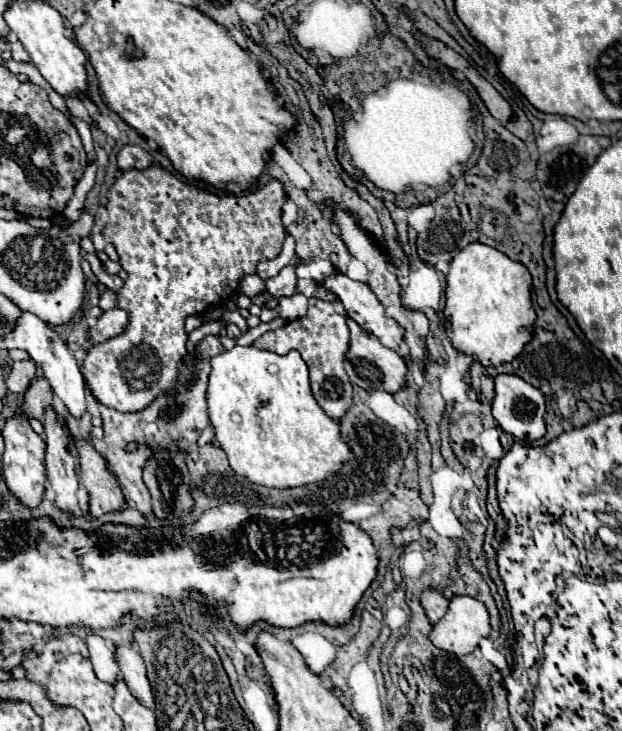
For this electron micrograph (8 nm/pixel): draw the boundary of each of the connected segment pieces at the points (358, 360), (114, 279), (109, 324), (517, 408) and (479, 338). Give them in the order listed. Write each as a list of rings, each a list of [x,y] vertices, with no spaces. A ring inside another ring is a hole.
[[[348,318],[348,328],[350,328],[350,346],[346,352],[346,374],[352,384],[364,388],[364,390],[386,390],[386,392],[396,392],[404,386],[406,382],[406,364],[404,358],[398,356],[394,350],[386,348],[376,336],[364,332],[354,320]]]
[[[96,268],[96,276],[98,276],[98,280],[100,280],[108,290],[118,290],[118,288],[122,288],[122,284],[124,284],[124,280],[122,280],[120,276],[108,276],[102,268],[100,268],[100,270]]]
[[[120,308],[102,312],[98,322],[88,330],[88,342],[90,344],[104,342],[104,340],[120,334],[126,328],[126,324],[128,324],[128,312],[124,312]],[[100,334],[102,334],[102,340],[100,340]]]
[[[498,374],[494,378],[492,416],[504,432],[520,440],[538,440],[546,432],[544,414],[546,414],[546,400],[538,388],[534,388],[532,384],[524,382],[520,376],[514,376],[514,374]]]
[[[474,242],[462,248],[446,274],[444,330],[454,350],[472,356],[482,366],[512,362],[532,338],[536,314],[530,304],[530,272],[520,262],[486,244]]]

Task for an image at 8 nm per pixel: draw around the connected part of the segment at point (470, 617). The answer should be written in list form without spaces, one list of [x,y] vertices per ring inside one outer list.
[[[454,596],[448,612],[432,626],[428,638],[436,648],[464,656],[470,654],[478,646],[480,638],[488,634],[490,620],[484,604],[470,596]]]

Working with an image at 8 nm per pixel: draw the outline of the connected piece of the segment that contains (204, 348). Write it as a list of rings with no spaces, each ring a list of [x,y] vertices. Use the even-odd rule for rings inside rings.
[[[218,336],[202,338],[202,342],[196,344],[196,350],[190,350],[180,364],[176,394],[170,398],[160,396],[140,412],[118,412],[100,404],[100,416],[104,428],[102,440],[106,442],[106,458],[126,492],[126,500],[130,500],[146,520],[154,520],[150,494],[142,482],[142,466],[146,458],[152,454],[152,448],[148,448],[148,444],[154,444],[156,448],[170,448],[170,452],[184,454],[198,440],[200,432],[210,424],[206,412],[206,384],[210,374],[210,360],[220,352],[224,352],[224,346],[220,344]],[[128,442],[138,442],[138,450],[126,452],[124,448]]]

